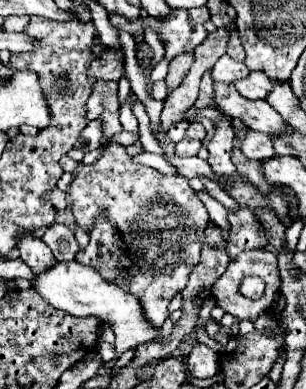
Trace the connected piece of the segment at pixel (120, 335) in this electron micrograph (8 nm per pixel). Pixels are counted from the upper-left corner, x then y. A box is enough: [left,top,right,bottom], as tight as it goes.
[33,262,161,356]

